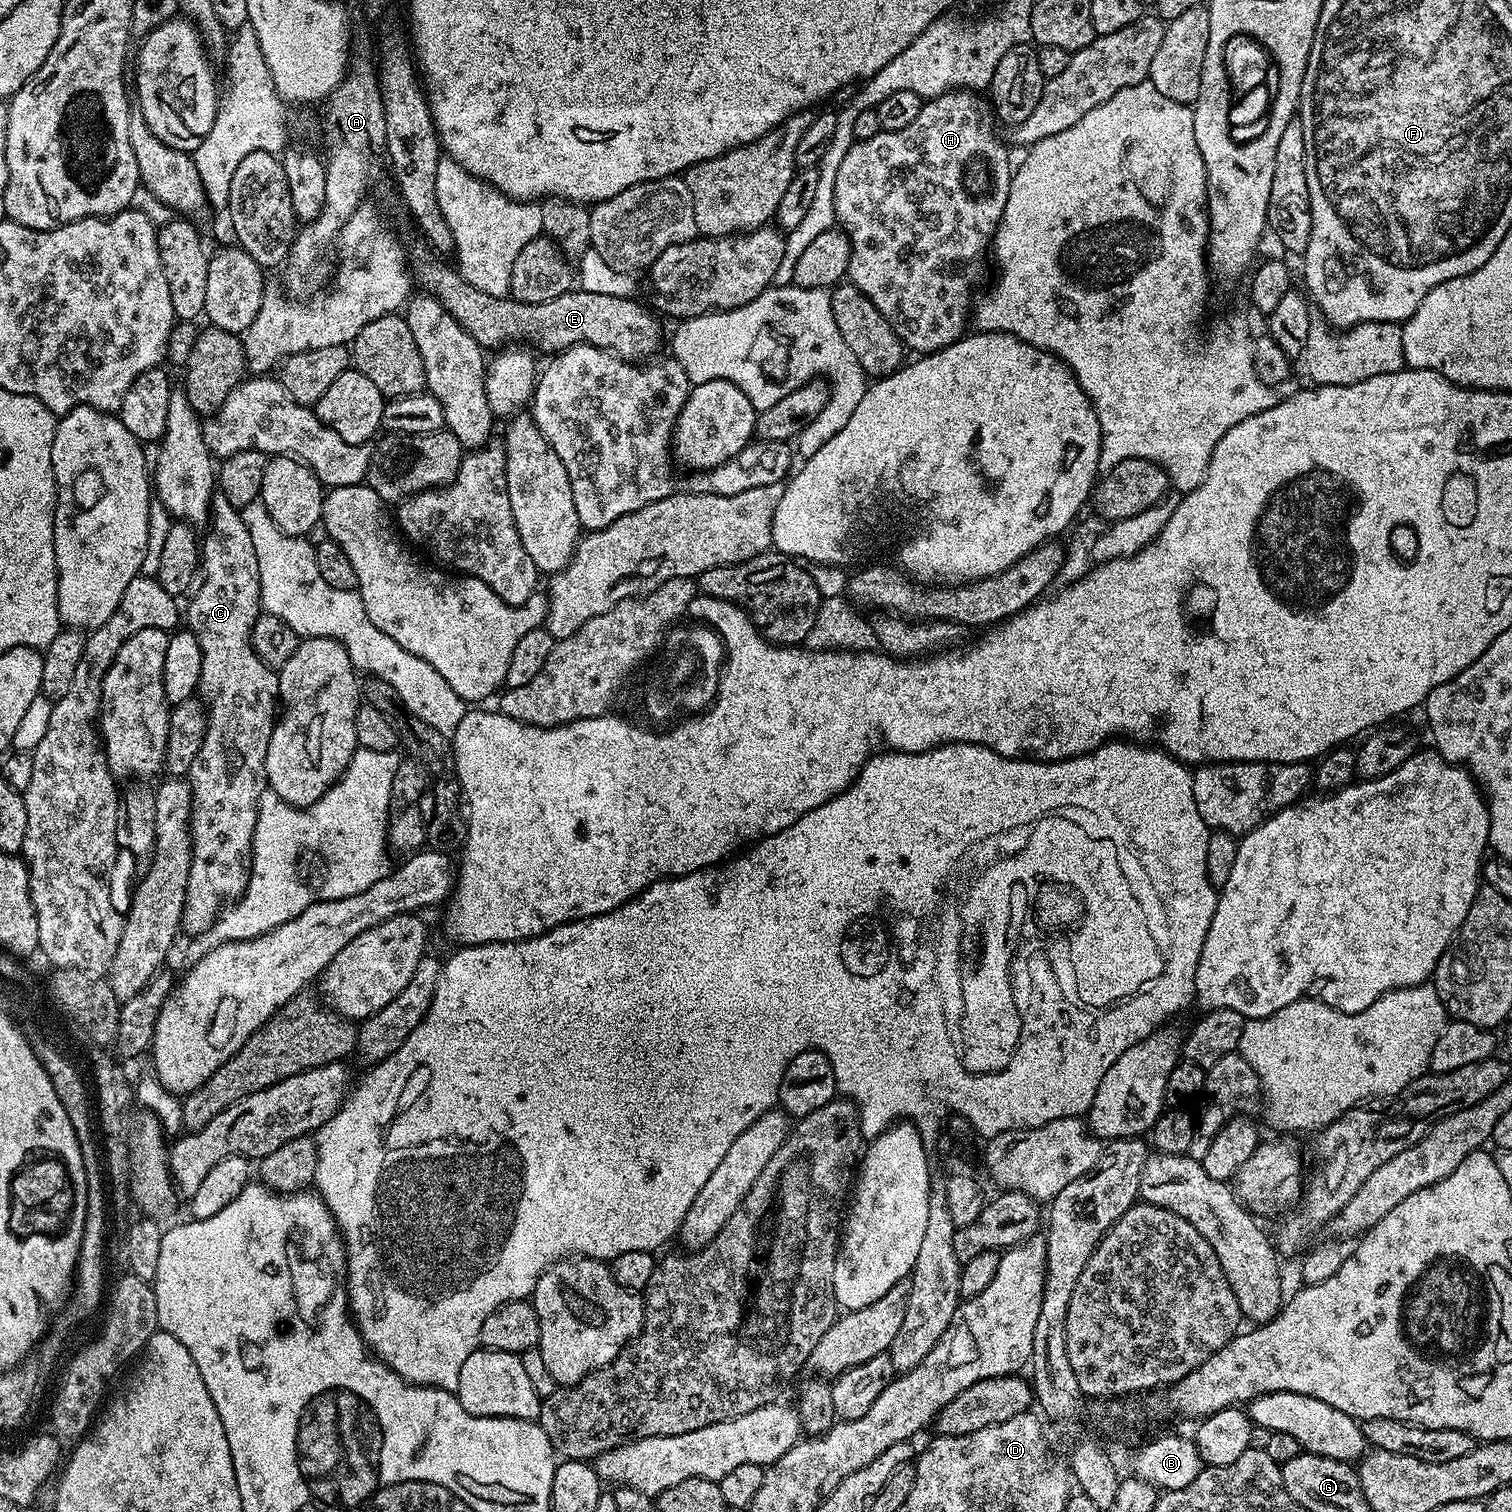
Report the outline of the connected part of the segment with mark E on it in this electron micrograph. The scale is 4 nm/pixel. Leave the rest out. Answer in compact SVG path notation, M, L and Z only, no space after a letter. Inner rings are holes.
M431 251L424 252L410 264L414 280L425 293L441 300L450 314L485 350L500 350L511 345L511 340L529 340L547 354L555 354L575 344L590 344L605 348L615 356L629 362L648 362L657 355L660 343L665 343L666 332L660 325L661 317L647 303L639 304L636 298L590 294L573 290L550 302L524 304L521 300L491 297L463 279L451 263L443 264Z

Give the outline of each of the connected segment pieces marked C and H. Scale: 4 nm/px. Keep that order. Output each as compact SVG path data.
M216 494L212 497L212 513L208 516L206 531L208 533L202 536L205 578L199 581L198 587L191 593L193 596L188 608L186 604L187 627L194 638L198 638L198 646L202 646L202 678L198 692L206 698L208 710L206 738L202 738L194 766L186 777L192 788L192 861L180 927L193 938L203 936L225 905L239 900L248 885L254 826L258 822L258 802L268 783L266 746L270 746L270 734L278 719L280 699L277 669L264 663L252 646L252 631L256 620L262 615L262 609L258 554L254 554L254 538L249 521L241 509L230 506L224 496Z
M953 90L943 92L940 96L925 99L918 118L910 122L903 130L890 130L874 134L874 138L857 140L846 150L846 158L842 158L842 166L838 166L838 178L834 180L834 210L836 211L836 224L841 232L845 232L852 247L850 266L847 279L874 306L878 306L878 314L890 322L894 334L898 334L905 349L916 351L916 354L937 352L950 346L961 336L965 335L967 324L970 324L970 309L974 304L974 295L971 288L980 280L984 272L984 255L989 255L994 244L996 227L1000 224L1002 214L1006 210L1006 198L1010 194L1010 182L1014 171L1013 161L1008 161L1008 148L996 137L992 129L994 125L994 112L989 101L983 95L972 90Z

